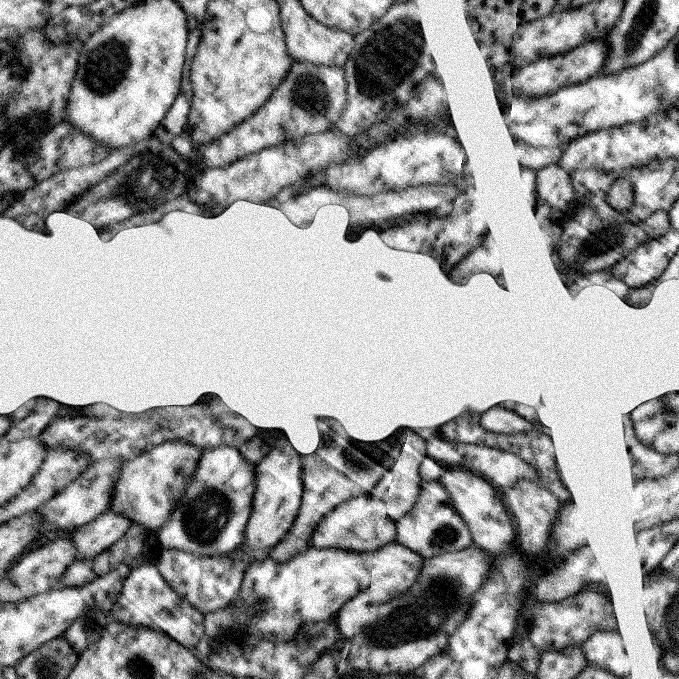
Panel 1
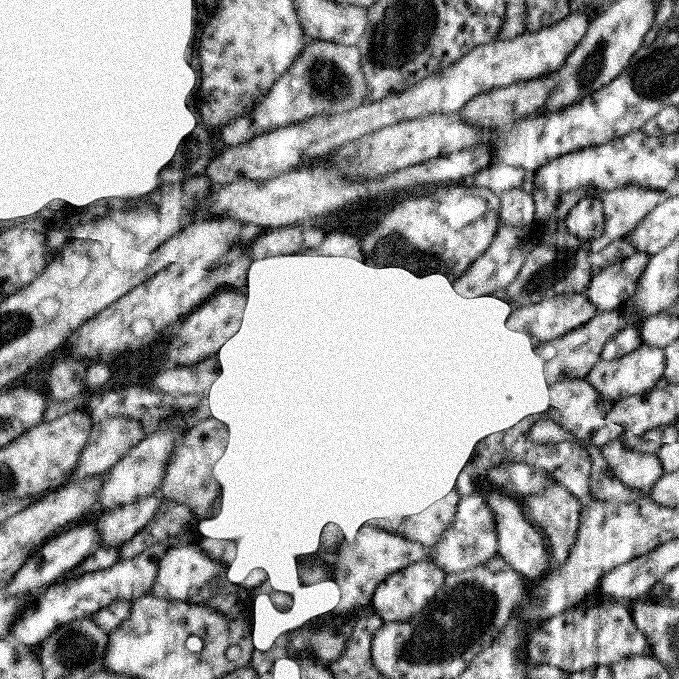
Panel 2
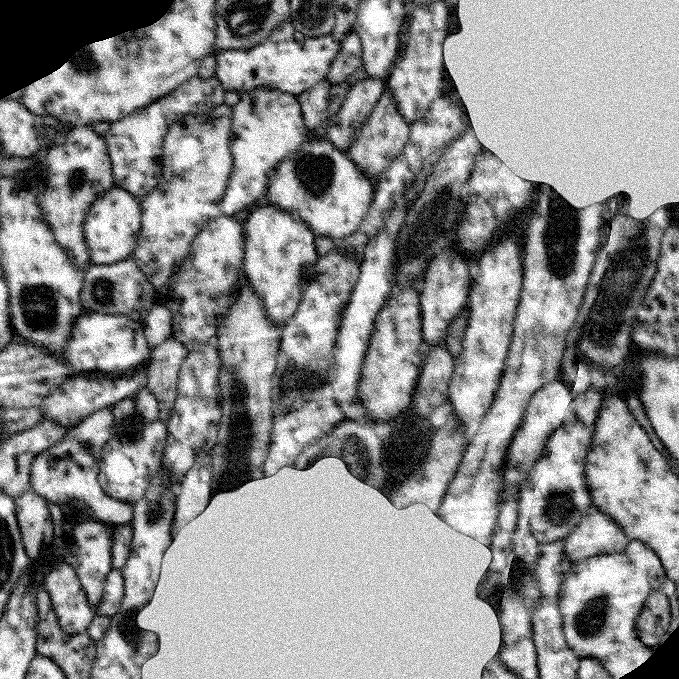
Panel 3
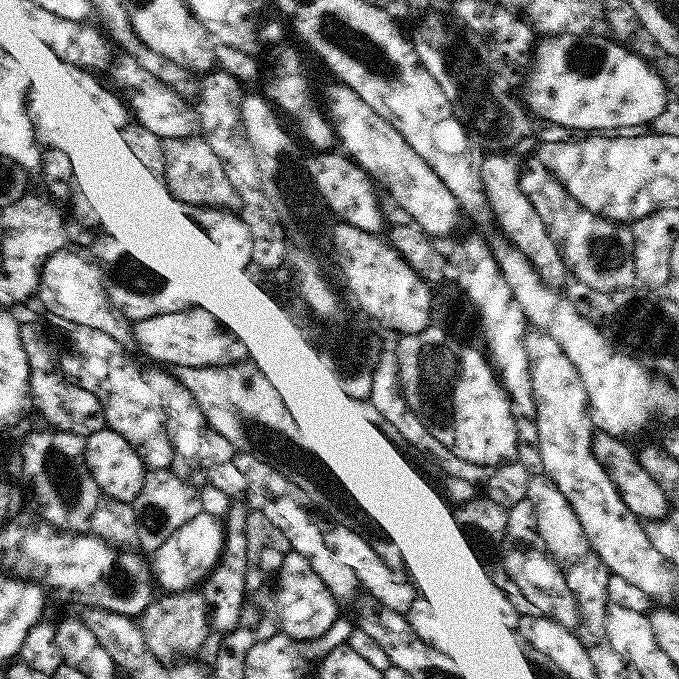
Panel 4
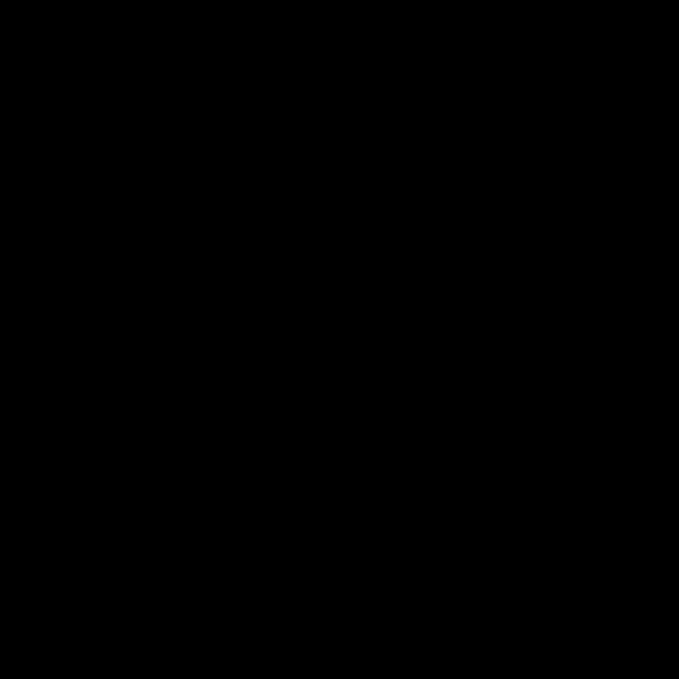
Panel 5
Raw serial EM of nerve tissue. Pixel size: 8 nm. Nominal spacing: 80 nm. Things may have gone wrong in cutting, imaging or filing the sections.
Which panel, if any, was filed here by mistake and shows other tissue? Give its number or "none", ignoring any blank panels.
none

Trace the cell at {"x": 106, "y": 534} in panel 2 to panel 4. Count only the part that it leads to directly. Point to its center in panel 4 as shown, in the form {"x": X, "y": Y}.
{"x": 145, "y": 148}

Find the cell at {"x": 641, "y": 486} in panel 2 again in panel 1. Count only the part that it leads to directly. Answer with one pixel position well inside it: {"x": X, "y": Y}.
{"x": 666, "y": 432}

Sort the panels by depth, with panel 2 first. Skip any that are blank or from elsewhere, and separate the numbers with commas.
2, 1, 4, 3

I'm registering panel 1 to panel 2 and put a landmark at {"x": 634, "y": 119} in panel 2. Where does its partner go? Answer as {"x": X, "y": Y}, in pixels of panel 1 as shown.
{"x": 672, "y": 97}

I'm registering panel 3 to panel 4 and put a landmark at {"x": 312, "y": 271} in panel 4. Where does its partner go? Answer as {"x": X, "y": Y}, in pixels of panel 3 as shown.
{"x": 358, "y": 301}

